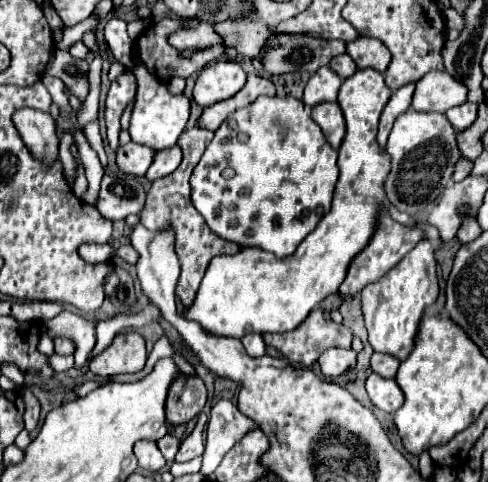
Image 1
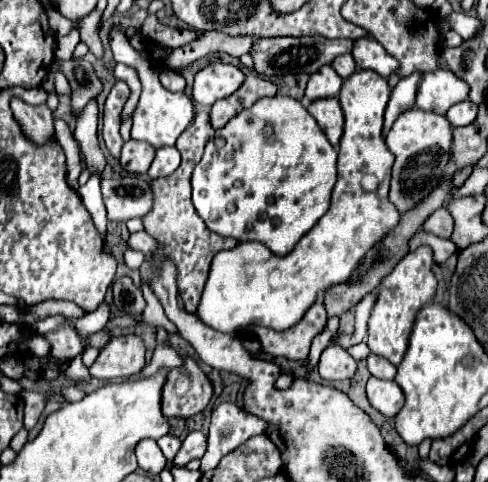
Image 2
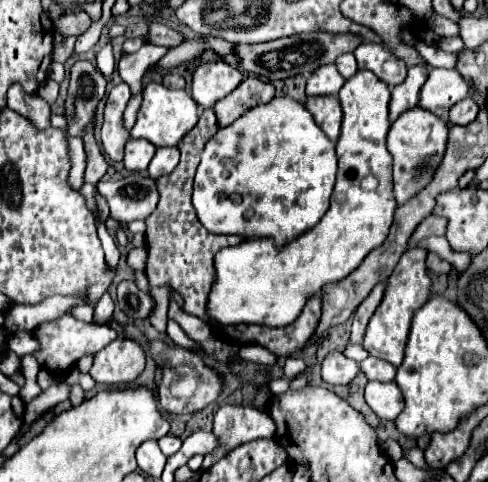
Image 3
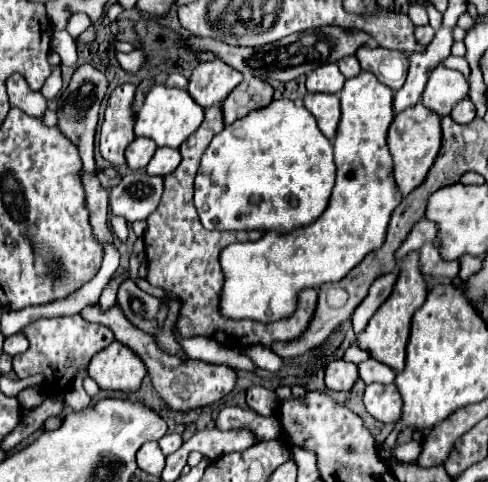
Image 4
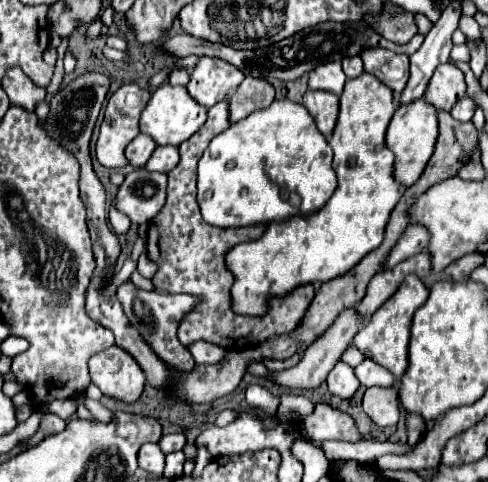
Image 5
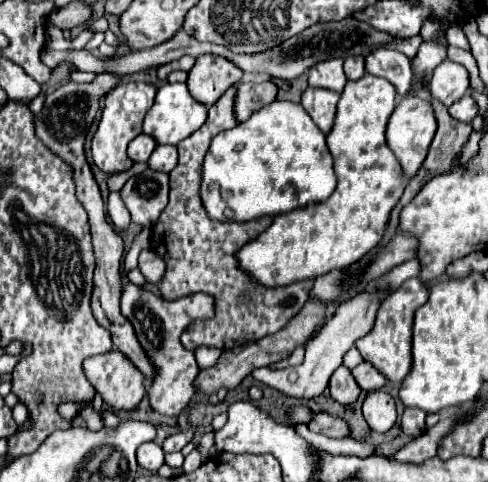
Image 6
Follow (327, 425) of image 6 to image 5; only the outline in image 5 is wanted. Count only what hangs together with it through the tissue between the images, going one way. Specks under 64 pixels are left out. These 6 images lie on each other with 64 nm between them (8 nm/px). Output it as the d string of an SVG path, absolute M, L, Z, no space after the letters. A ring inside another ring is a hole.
M316 404L314 412L302 420L306 426L306 432L314 438L314 442L322 440L348 440L348 442L358 442L362 440L354 420L340 412L330 408L328 404Z

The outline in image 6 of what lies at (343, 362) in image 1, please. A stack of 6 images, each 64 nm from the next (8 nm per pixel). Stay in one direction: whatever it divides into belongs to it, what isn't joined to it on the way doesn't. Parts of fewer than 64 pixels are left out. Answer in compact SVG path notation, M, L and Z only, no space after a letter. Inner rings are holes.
M346 366L336 368L336 372L332 374L330 394L342 406L352 406L358 400L360 388L356 388L356 380L352 380L352 372Z

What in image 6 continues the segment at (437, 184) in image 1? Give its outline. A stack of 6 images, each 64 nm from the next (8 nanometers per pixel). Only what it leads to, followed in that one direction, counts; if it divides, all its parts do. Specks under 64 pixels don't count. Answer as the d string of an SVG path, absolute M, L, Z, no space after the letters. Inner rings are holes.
M404 96L404 100L400 100L400 104L394 108L394 112L388 120L386 140L408 176L414 176L414 172L424 162L428 144L432 142L434 132L436 132L436 118L434 118L434 110L432 110L430 102L420 96Z

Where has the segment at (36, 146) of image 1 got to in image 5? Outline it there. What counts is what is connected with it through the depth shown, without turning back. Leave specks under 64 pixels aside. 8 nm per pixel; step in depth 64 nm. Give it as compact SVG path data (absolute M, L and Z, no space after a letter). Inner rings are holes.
M8 68L2 78L2 88L6 90L12 104L28 108L34 112L34 106L38 100L46 98L46 90L36 86L20 68Z

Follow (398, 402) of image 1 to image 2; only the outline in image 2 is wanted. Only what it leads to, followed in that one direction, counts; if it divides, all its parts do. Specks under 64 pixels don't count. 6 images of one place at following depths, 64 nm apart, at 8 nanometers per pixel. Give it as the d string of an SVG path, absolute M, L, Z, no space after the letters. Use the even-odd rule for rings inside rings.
M370 378L366 384L366 394L372 408L376 408L380 414L388 418L396 416L404 406L404 392L396 382Z

